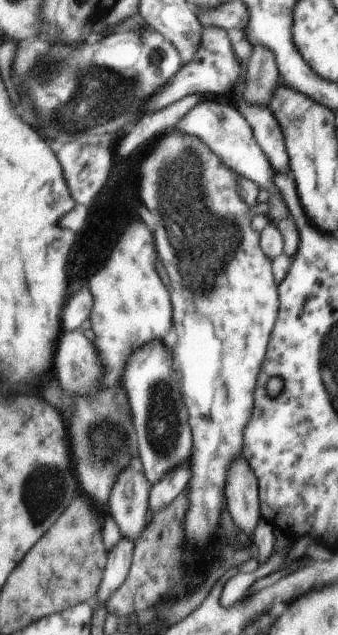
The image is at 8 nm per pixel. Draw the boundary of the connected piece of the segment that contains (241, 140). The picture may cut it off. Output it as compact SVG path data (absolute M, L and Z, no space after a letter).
M201 101L180 121L178 127L184 133L192 133L192 135L200 137L204 143L208 143L208 147L212 147L212 151L218 153L218 157L224 159L226 164L235 169L240 175L245 178L250 177L254 183L258 183L260 187L264 187L269 193L272 191L270 193L269 221L278 223L284 218L292 217L286 203L282 201L283 197L280 195L276 183L274 183L274 167L270 165L270 159L266 157L266 153L258 145L250 123L246 121L246 117L234 105L222 103L222 101Z

